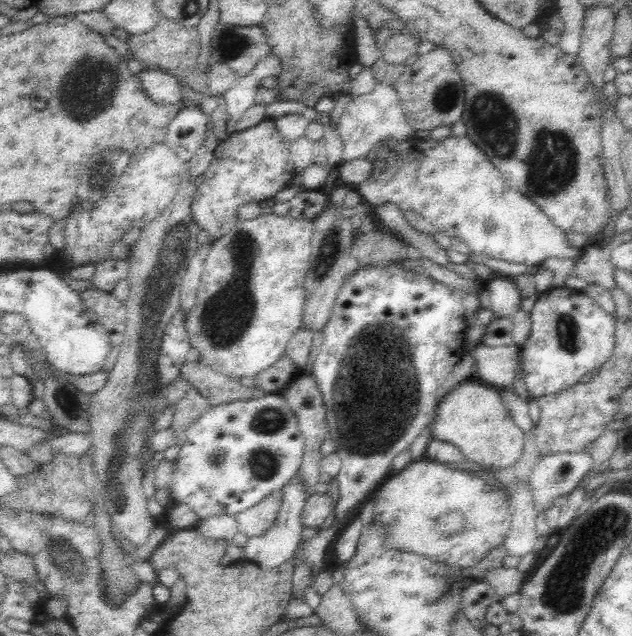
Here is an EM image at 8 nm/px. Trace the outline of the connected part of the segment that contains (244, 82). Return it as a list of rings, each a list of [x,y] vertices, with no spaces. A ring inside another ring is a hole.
[[[265,58],[263,63],[258,63],[255,69],[245,77],[238,77],[237,83],[228,89],[224,94],[225,114],[225,132],[231,134],[236,131],[235,124],[247,109],[256,104],[256,91],[261,85],[261,81],[265,77],[278,77],[282,69],[279,69],[279,63],[275,65],[275,61],[269,61]]]

